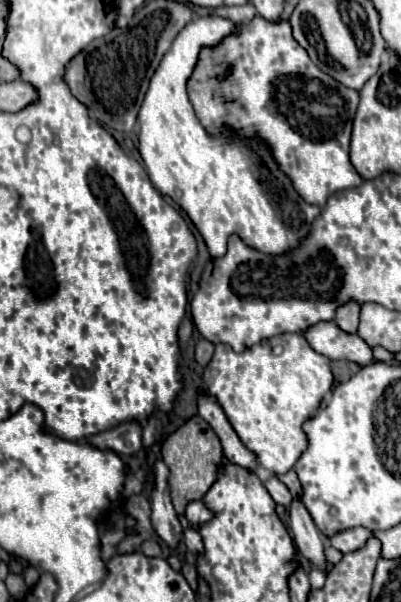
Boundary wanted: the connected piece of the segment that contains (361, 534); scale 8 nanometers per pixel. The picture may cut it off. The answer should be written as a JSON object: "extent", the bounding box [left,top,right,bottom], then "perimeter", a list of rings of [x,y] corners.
{"extent":[330,527,374,553],"perimeter":[[[354,527],[354,529],[346,529],[334,537],[330,537],[330,545],[336,547],[342,553],[350,553],[350,551],[358,551],[366,545],[366,539],[374,537],[374,533],[366,527]]]}

